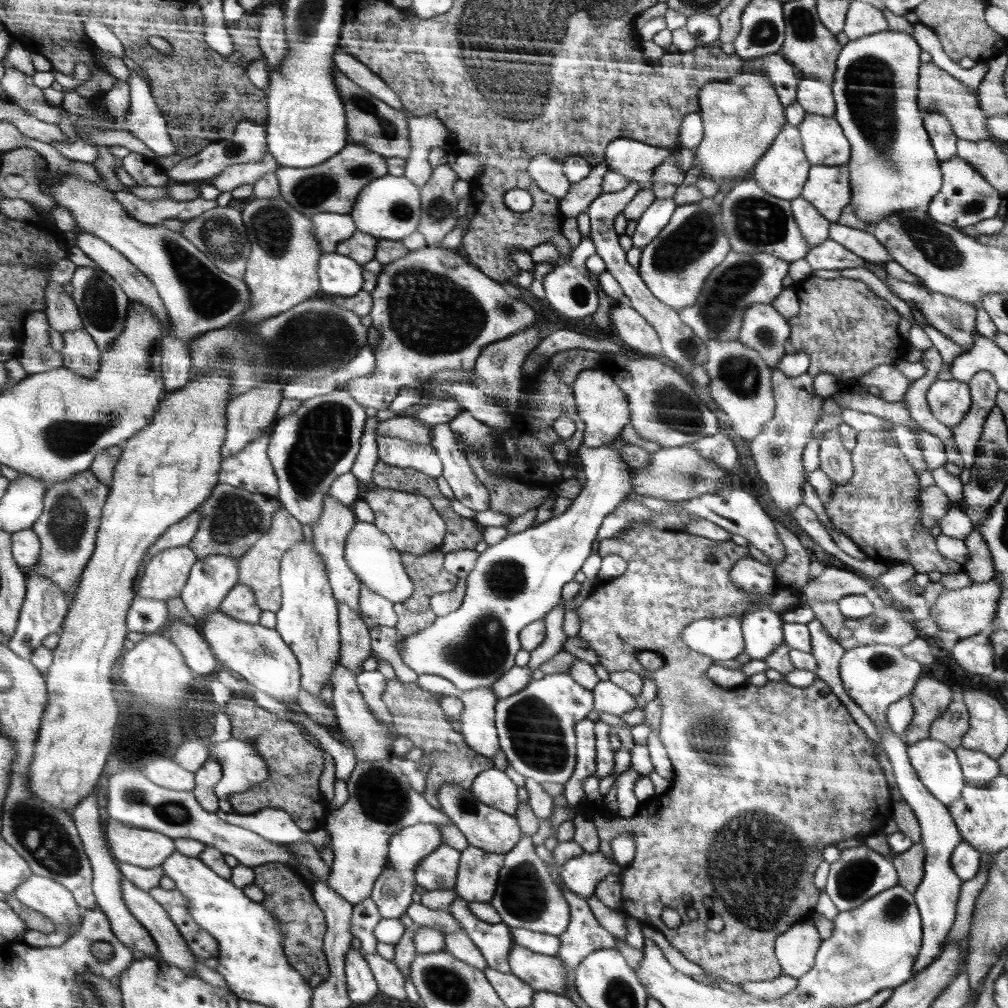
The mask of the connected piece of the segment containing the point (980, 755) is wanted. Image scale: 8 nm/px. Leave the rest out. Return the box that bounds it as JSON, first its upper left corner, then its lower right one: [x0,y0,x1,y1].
[955,745,1000,784]

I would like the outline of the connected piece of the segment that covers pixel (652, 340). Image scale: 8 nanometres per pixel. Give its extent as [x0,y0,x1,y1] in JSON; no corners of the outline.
[611,303,663,356]

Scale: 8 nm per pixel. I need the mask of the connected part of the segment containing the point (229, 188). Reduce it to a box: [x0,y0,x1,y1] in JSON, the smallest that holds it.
[211,152,280,192]

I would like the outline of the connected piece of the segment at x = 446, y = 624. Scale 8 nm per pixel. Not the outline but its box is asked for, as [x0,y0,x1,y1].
[400,445,634,692]

